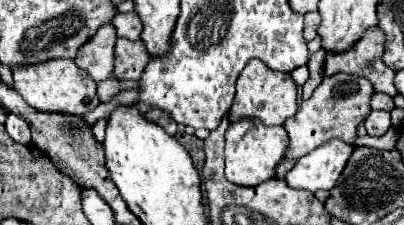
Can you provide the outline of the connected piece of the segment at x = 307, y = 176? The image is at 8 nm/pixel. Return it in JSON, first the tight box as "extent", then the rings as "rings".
{"extent":[286,139,354,193],"rings":[[[340,139],[326,141],[294,163],[286,175],[286,183],[312,193],[318,189],[332,189],[352,151],[354,147]]]}

